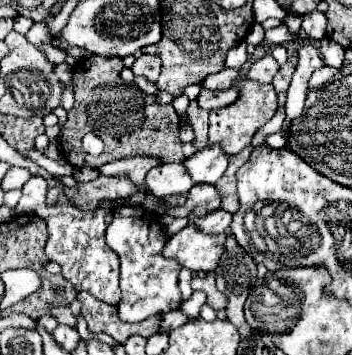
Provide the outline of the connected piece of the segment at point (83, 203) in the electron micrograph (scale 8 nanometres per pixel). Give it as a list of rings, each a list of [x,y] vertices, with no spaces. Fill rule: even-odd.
[[[98,175],[98,179],[88,183],[78,183],[74,189],[68,187],[52,187],[48,189],[48,203],[56,203],[56,197],[66,191],[66,195],[72,197],[72,203],[76,207],[84,209],[98,209],[98,203],[108,199],[126,199],[138,191],[146,191],[146,185],[134,185],[132,181],[126,181],[126,177],[106,177]]]

